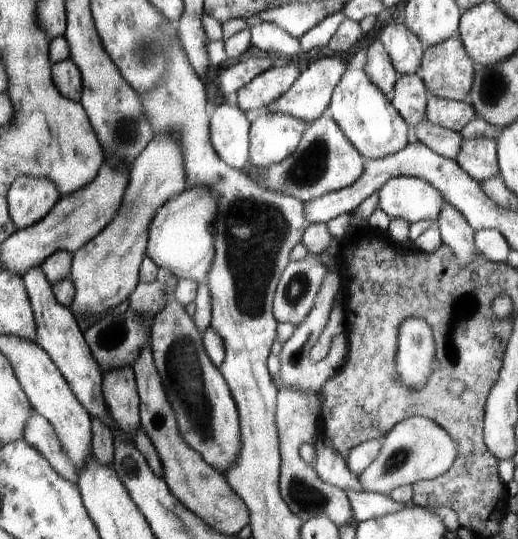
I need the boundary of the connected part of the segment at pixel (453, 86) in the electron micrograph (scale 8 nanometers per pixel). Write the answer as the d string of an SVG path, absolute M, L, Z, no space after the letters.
M458 35L447 41L424 48L423 59L417 74L424 81L428 93L439 99L466 101L473 85L475 64L470 60Z

